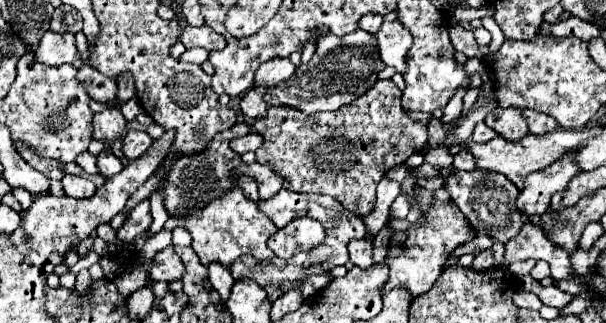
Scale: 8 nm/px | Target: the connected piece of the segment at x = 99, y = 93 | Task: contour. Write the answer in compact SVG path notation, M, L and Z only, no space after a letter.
M87 64L77 68L77 82L81 82L95 102L105 102L109 108L117 108L117 84L111 78L105 78L101 72L93 70Z

